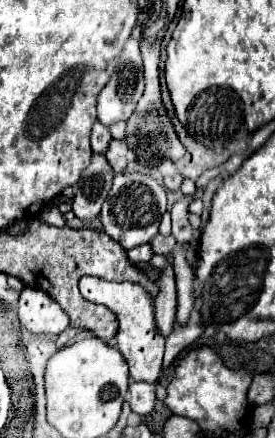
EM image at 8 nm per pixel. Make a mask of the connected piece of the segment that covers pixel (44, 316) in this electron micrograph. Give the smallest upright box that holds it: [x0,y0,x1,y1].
[19,287,69,337]

